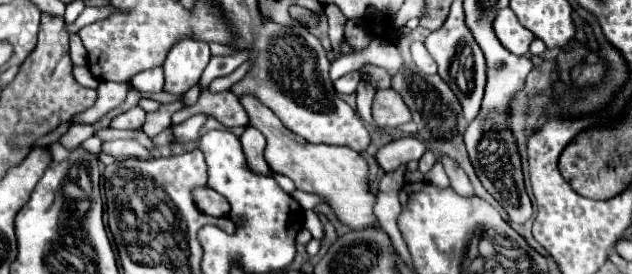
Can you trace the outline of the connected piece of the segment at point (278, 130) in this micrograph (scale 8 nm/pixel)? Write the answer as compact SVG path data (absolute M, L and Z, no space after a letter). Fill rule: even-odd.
M242 97L240 103L244 105L246 113L250 115L250 123L266 137L266 163L272 171L286 175L294 181L296 189L302 189L306 193L316 193L328 199L330 207L336 211L338 219L352 227L362 229L368 225L378 225L372 207L376 203L376 197L368 191L368 163L364 157L350 149L350 147L336 147L336 145L312 145L306 143L302 137L288 131L282 121L262 103L258 103L256 97Z

